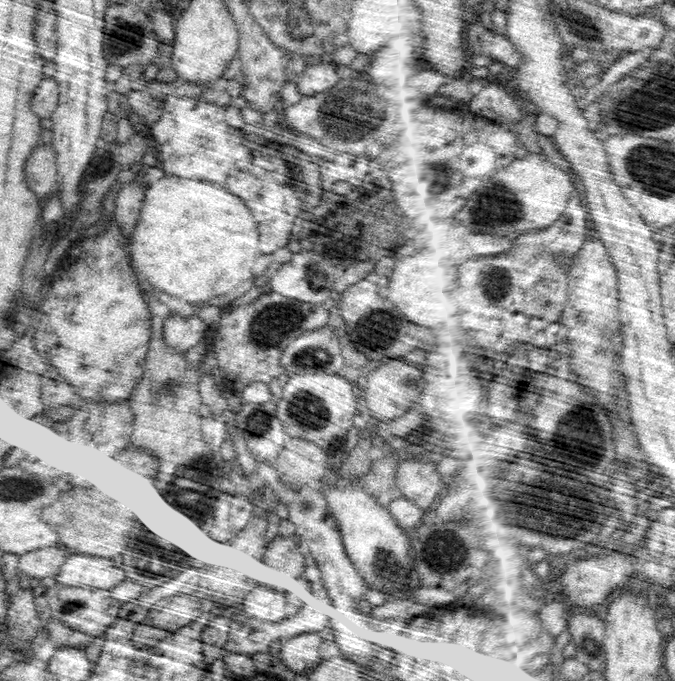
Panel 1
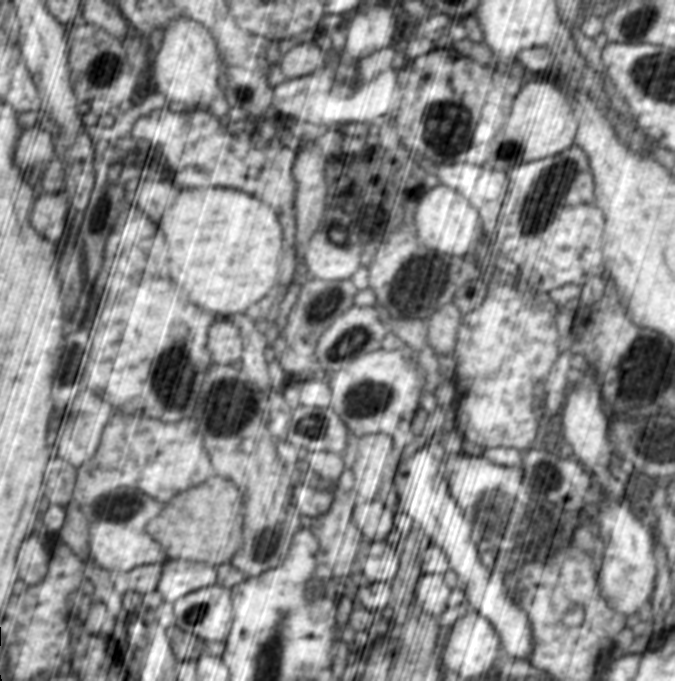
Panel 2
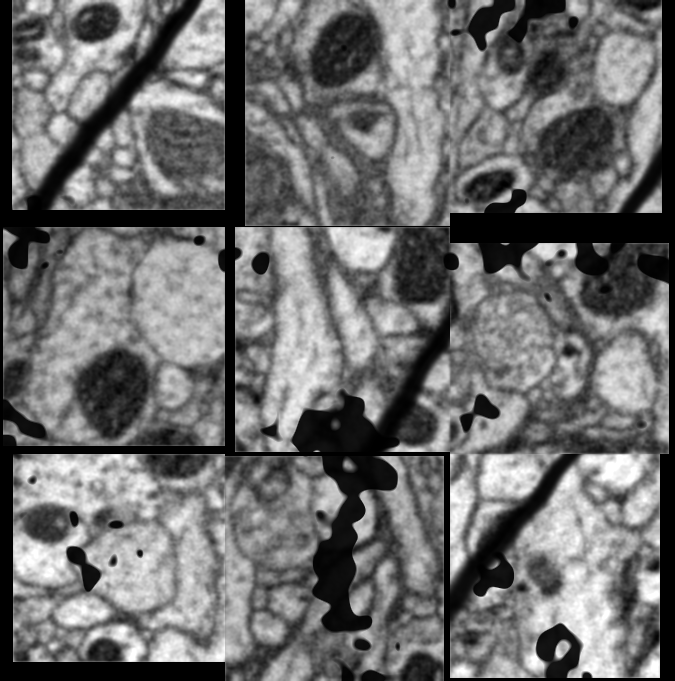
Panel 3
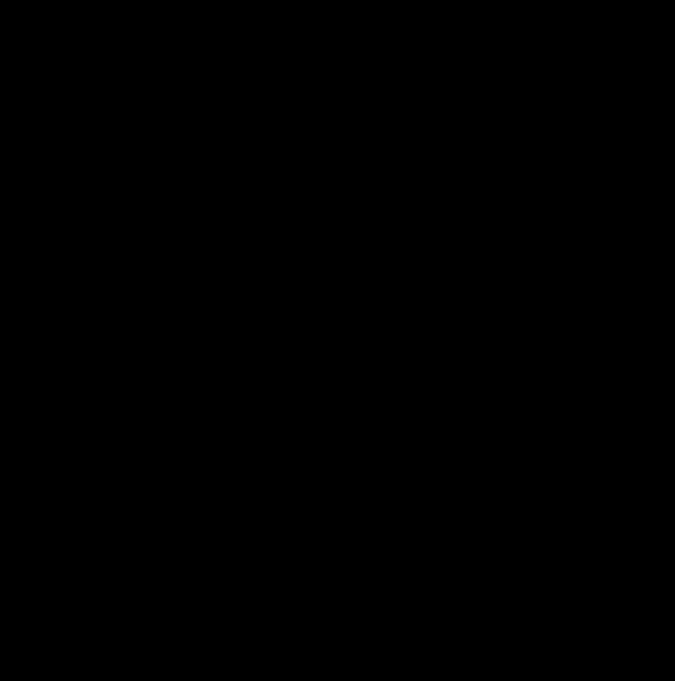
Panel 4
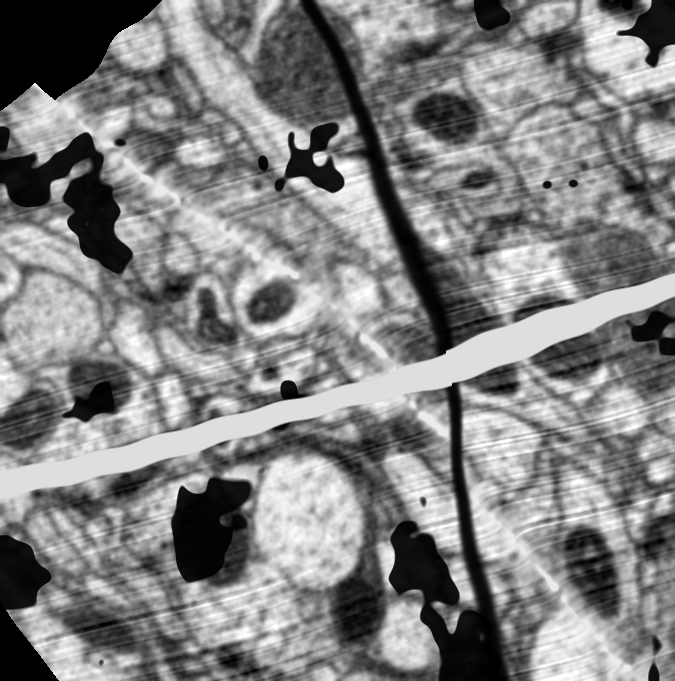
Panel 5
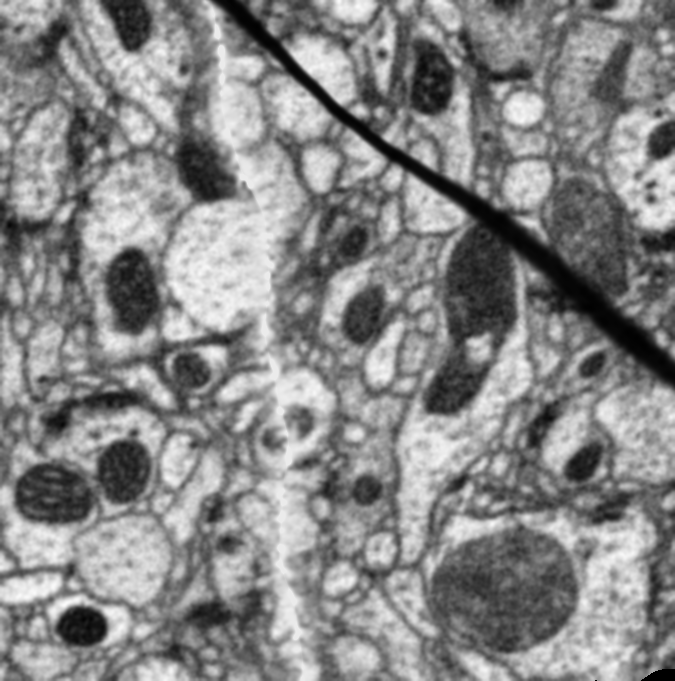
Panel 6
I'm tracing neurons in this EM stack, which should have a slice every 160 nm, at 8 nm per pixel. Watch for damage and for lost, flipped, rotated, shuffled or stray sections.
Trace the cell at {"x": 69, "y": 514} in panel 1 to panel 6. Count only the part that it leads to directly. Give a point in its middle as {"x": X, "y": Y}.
{"x": 128, "y": 559}

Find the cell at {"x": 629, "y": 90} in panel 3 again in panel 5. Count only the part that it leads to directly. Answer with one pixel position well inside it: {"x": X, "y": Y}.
{"x": 501, "y": 445}

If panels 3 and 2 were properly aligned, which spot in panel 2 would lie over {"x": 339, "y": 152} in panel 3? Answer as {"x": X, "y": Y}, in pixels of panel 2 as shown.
{"x": 656, "y": 488}

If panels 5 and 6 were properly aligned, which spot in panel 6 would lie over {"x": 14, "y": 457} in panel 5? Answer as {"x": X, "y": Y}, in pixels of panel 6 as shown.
{"x": 21, "y": 469}

